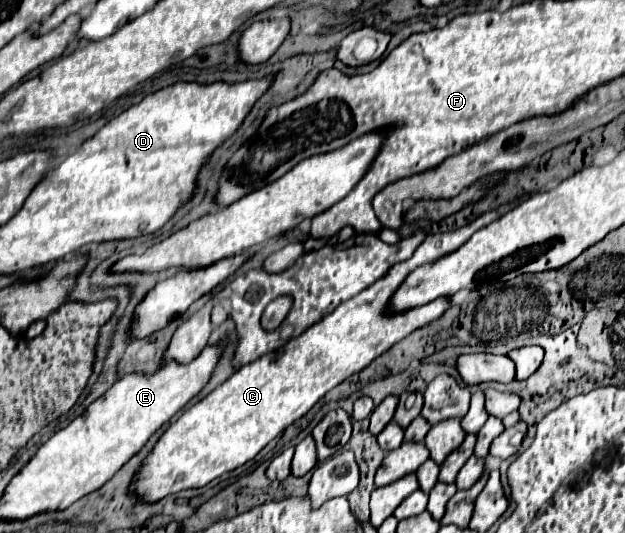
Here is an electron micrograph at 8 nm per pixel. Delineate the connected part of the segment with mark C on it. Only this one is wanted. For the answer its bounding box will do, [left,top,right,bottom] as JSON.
[131,211,499,501]

